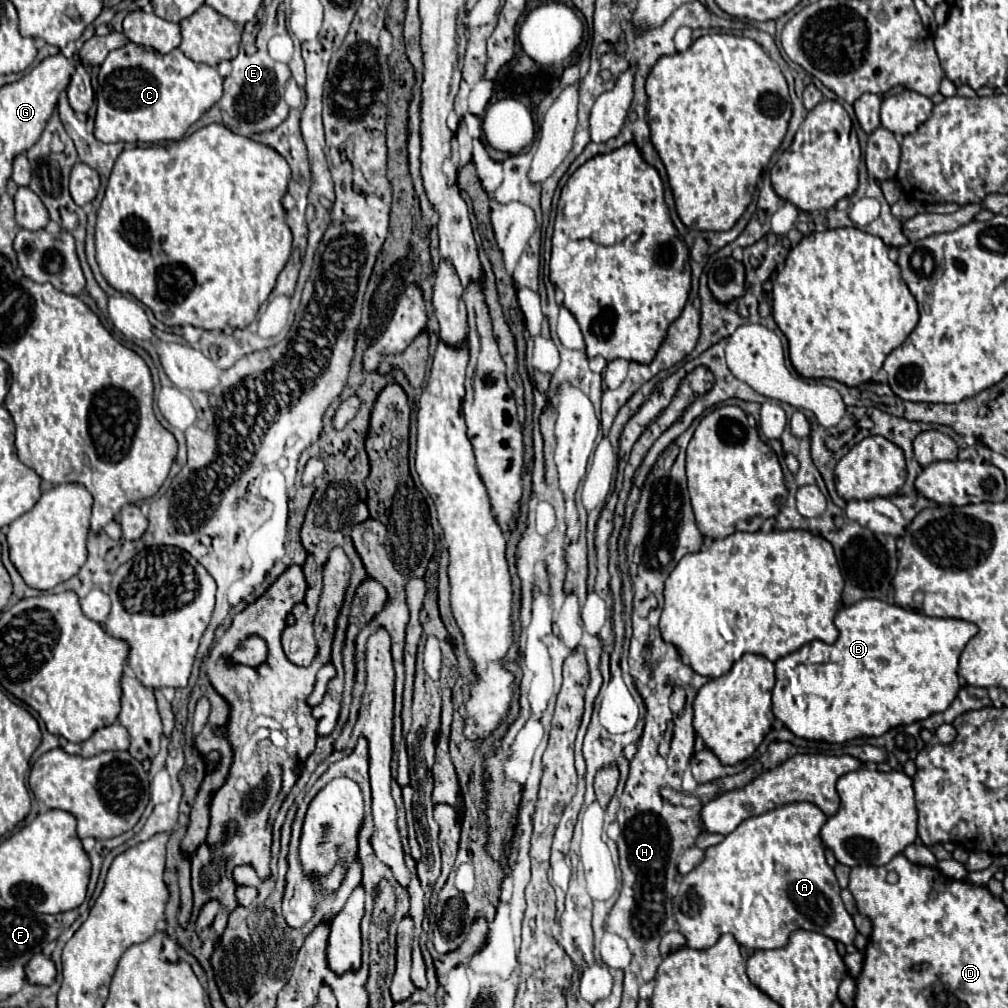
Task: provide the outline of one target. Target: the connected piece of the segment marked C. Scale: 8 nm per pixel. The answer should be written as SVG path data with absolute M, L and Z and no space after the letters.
M137 43L111 51L99 71L95 137L101 143L177 141L223 95L223 79L211 65L195 63L179 49L161 55Z

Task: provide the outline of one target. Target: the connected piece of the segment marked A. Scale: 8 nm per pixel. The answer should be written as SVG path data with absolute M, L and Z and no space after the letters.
M789 803L745 819L719 845L709 847L703 863L683 877L679 893L673 899L673 913L687 945L693 949L707 949L713 947L723 933L731 933L739 945L749 949L781 949L797 929L815 931L833 941L841 941L843 945L851 945L857 929L843 907L837 877L825 861L819 835L825 821L827 815L817 805Z

